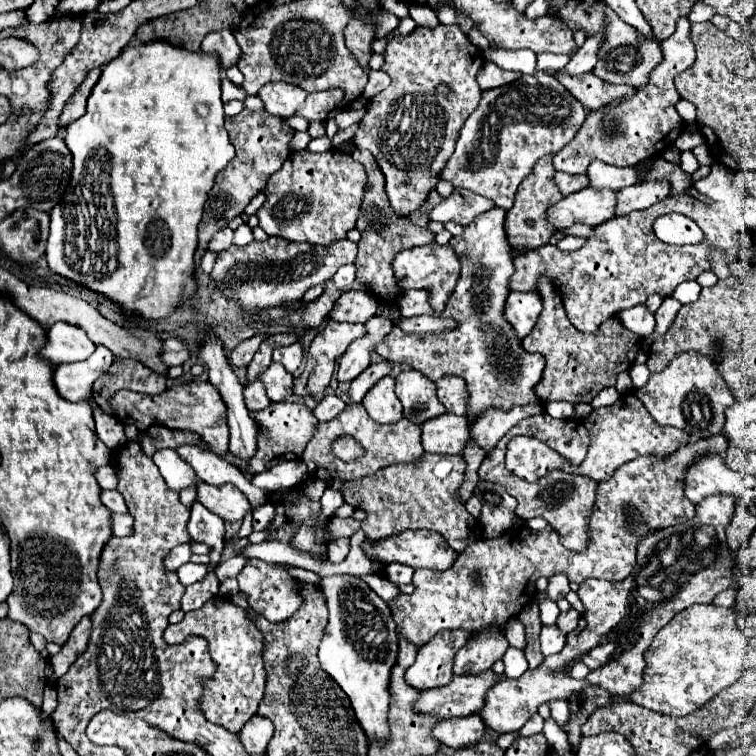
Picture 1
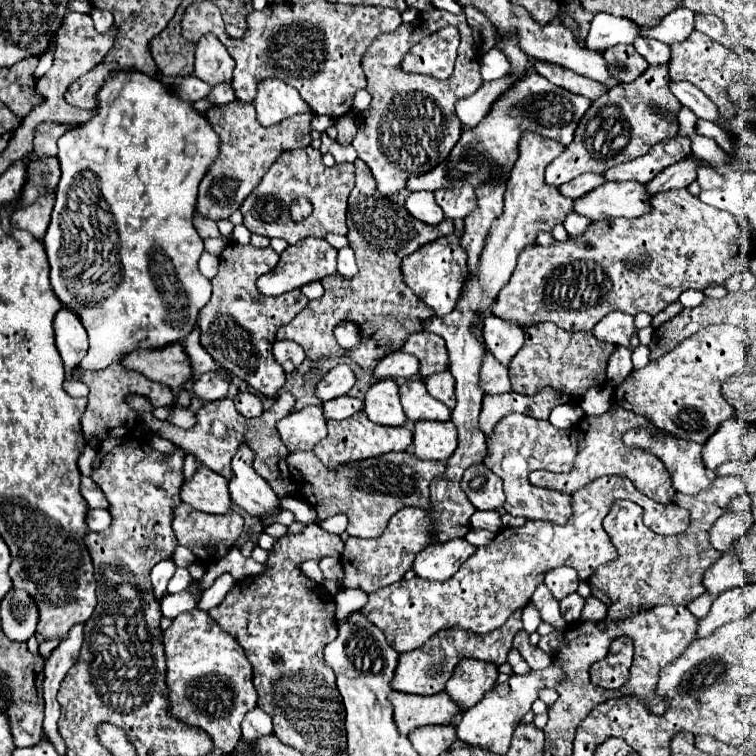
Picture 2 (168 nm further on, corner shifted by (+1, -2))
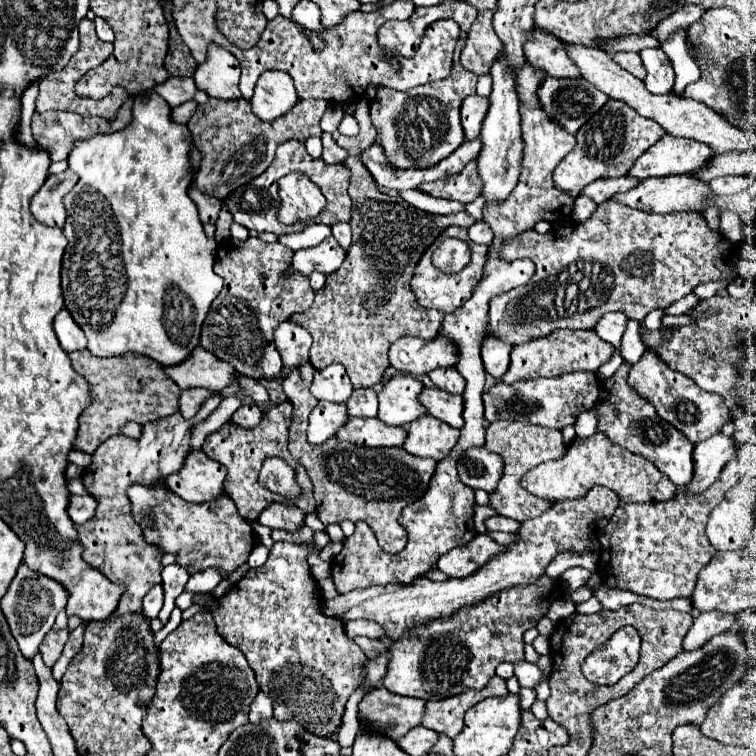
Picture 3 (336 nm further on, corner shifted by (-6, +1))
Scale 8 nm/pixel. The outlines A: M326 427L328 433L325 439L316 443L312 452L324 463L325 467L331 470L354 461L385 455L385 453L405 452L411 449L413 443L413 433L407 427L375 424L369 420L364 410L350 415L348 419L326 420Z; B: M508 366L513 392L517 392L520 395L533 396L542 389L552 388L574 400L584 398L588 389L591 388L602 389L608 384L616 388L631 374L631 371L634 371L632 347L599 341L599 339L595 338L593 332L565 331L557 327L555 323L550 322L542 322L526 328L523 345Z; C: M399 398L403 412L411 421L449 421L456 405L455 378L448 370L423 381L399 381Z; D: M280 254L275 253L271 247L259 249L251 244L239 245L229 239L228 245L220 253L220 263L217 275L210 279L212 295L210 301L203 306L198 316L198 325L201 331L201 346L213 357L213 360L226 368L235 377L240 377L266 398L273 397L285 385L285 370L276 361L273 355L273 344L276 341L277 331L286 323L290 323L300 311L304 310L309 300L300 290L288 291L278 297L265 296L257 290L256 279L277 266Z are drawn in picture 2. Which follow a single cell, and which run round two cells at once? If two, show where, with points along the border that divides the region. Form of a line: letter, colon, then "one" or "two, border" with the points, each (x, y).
A: one
B: two, border (617, 345), (607, 362), (606, 377), (608, 383)
C: two, border (424, 380), (426, 390), (451, 410)
D: one

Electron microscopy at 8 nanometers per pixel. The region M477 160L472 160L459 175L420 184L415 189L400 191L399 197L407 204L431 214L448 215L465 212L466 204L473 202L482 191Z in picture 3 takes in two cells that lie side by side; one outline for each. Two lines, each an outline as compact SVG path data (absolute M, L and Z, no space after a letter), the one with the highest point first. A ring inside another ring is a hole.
M472 160L459 175L448 175L443 179L420 184L415 190L442 198L470 204L482 191L483 183L478 173L477 160Z
M415 189L400 191L399 197L419 210L425 210L425 212L436 215L448 215L450 213L465 212L466 210L466 205L460 202L434 198Z

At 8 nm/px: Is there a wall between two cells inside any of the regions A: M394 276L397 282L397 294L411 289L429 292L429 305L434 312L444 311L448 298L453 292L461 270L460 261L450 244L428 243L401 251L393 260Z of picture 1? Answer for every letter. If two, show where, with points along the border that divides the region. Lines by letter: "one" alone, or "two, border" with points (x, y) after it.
A: one

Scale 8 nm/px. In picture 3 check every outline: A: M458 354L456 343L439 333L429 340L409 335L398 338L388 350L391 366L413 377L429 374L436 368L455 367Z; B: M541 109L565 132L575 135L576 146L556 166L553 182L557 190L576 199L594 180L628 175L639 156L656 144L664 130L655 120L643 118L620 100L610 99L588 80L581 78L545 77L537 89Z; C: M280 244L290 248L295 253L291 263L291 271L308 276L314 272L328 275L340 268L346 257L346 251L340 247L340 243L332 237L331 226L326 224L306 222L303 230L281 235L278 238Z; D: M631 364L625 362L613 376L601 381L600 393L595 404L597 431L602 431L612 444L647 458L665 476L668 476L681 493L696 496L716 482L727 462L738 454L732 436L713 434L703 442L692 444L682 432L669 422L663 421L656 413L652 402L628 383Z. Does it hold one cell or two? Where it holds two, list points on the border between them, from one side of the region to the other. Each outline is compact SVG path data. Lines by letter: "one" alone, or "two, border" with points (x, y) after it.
A: one
B: two, border (610, 100), (582, 124), (575, 134)
C: two, border (331, 236), (326, 237), (312, 247), (306, 247), (294, 252)
D: two, border (695, 444), (691, 454), (694, 473), (680, 490)

